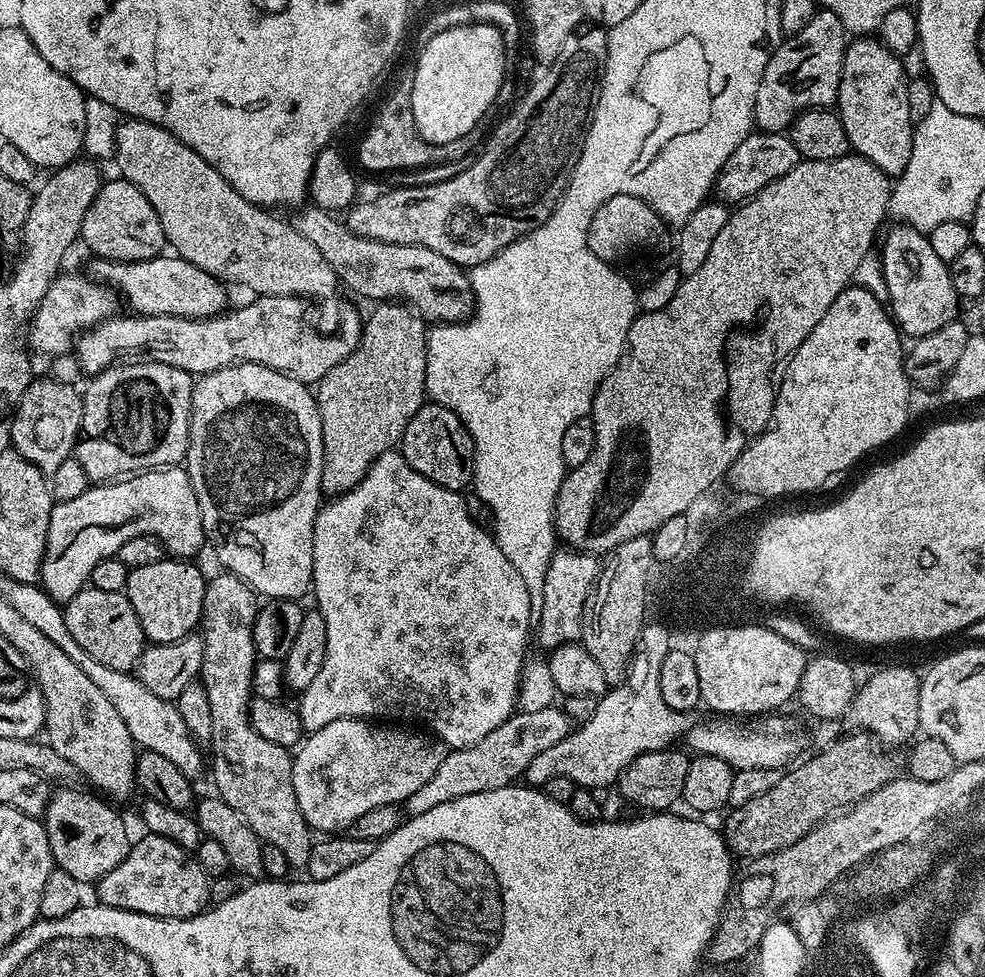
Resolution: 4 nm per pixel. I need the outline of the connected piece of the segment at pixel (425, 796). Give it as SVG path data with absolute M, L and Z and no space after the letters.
M556 706L538 710L537 713L517 711L509 720L502 722L502 726L490 730L486 738L468 748L449 751L442 766L434 770L434 775L407 798L407 815L426 814L426 810L434 810L434 806L442 806L442 802L450 802L454 798L466 798L466 794L482 794L486 790L515 785L537 754L562 742L562 738L566 738L573 728L572 721Z

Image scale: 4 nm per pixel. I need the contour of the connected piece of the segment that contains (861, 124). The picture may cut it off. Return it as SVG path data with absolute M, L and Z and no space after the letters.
M853 39L844 50L842 78L835 103L851 151L863 160L874 162L874 166L878 166L878 170L882 170L889 178L901 176L906 170L912 157L914 139L914 121L910 118L910 105L906 103L909 77L904 76L904 64L900 60L903 59L891 52L885 44L881 44L879 39Z

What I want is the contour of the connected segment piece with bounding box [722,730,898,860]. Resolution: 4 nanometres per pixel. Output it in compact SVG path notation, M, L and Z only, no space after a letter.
M863 730L851 734L853 736L844 736L837 744L822 749L805 764L797 763L789 767L770 790L729 811L722 835L733 857L744 856L753 860L778 850L786 850L786 846L794 846L798 838L814 830L829 816L852 807L862 798L874 794L874 790L896 779L898 769L895 758L888 753L891 751L881 747Z

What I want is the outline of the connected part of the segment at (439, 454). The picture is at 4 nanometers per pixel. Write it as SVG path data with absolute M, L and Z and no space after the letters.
M425 402L410 418L406 426L404 436L401 438L399 451L404 457L404 461L418 474L430 478L443 488L449 488L458 493L465 491L464 487L473 483L476 474L476 447L474 438L466 430L466 426L446 406Z

